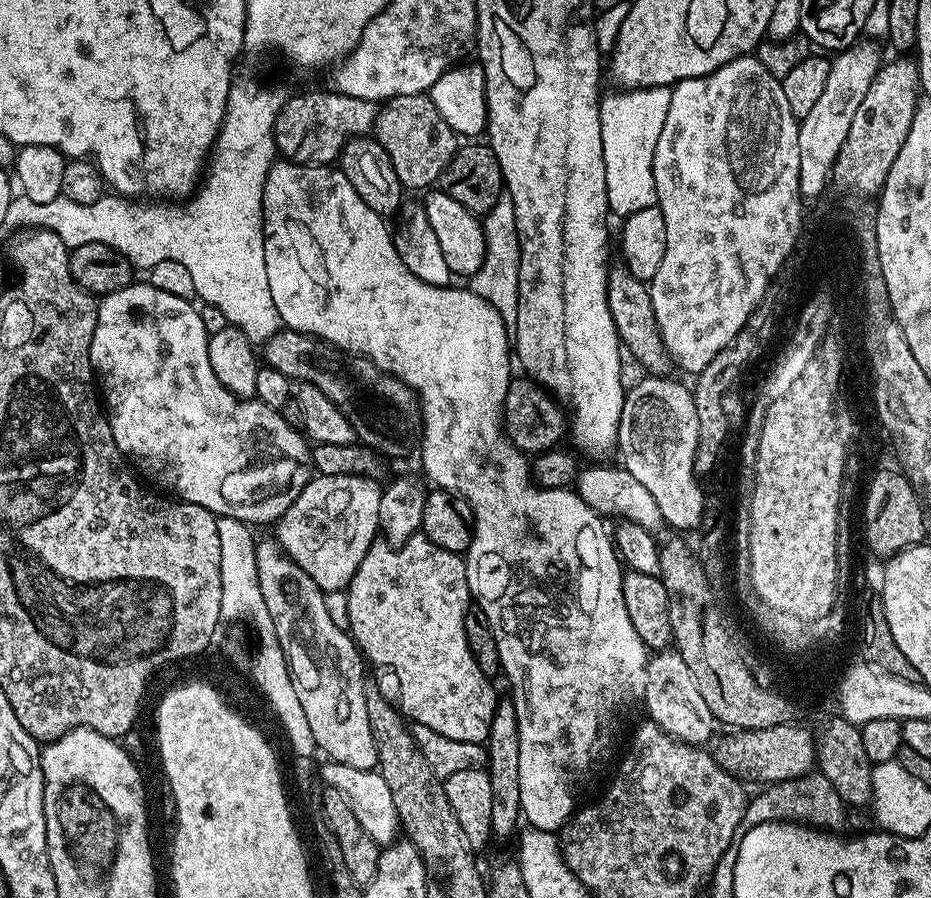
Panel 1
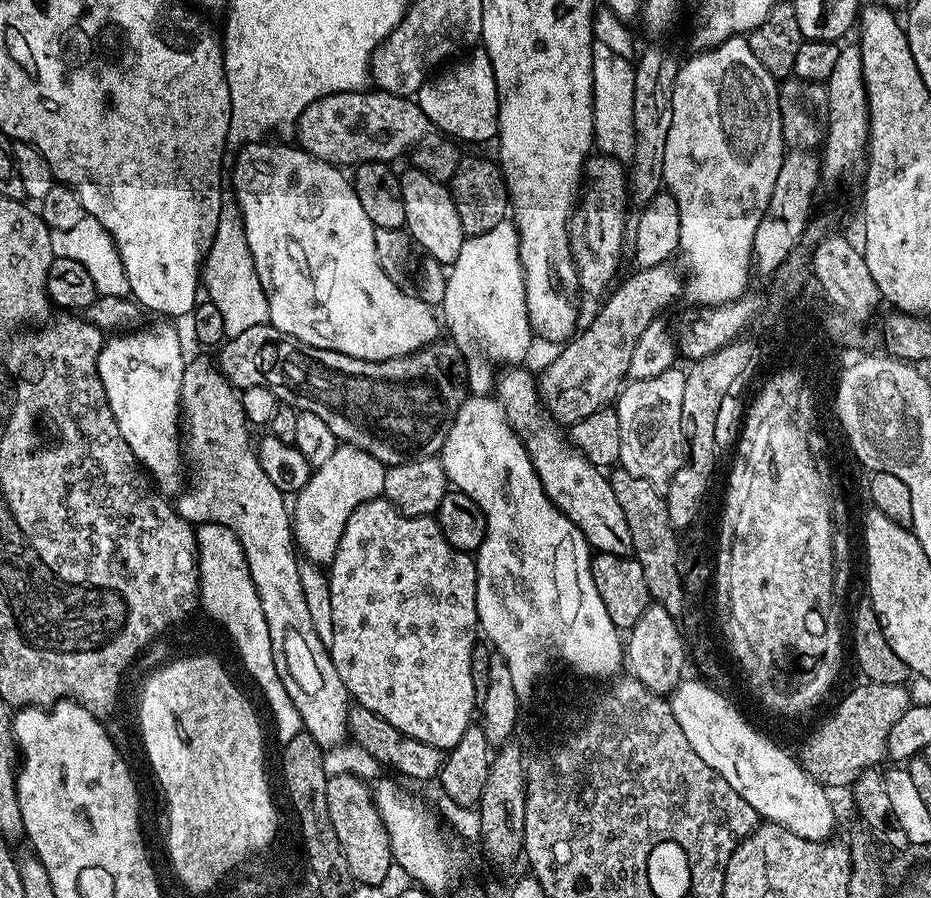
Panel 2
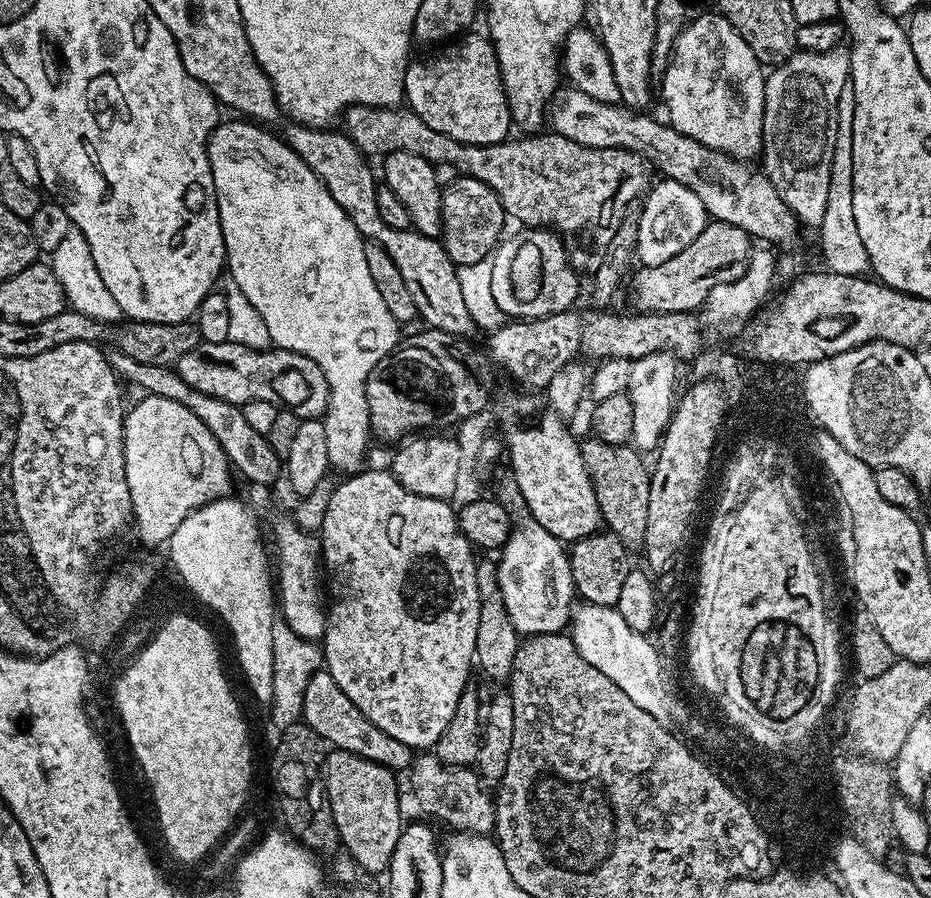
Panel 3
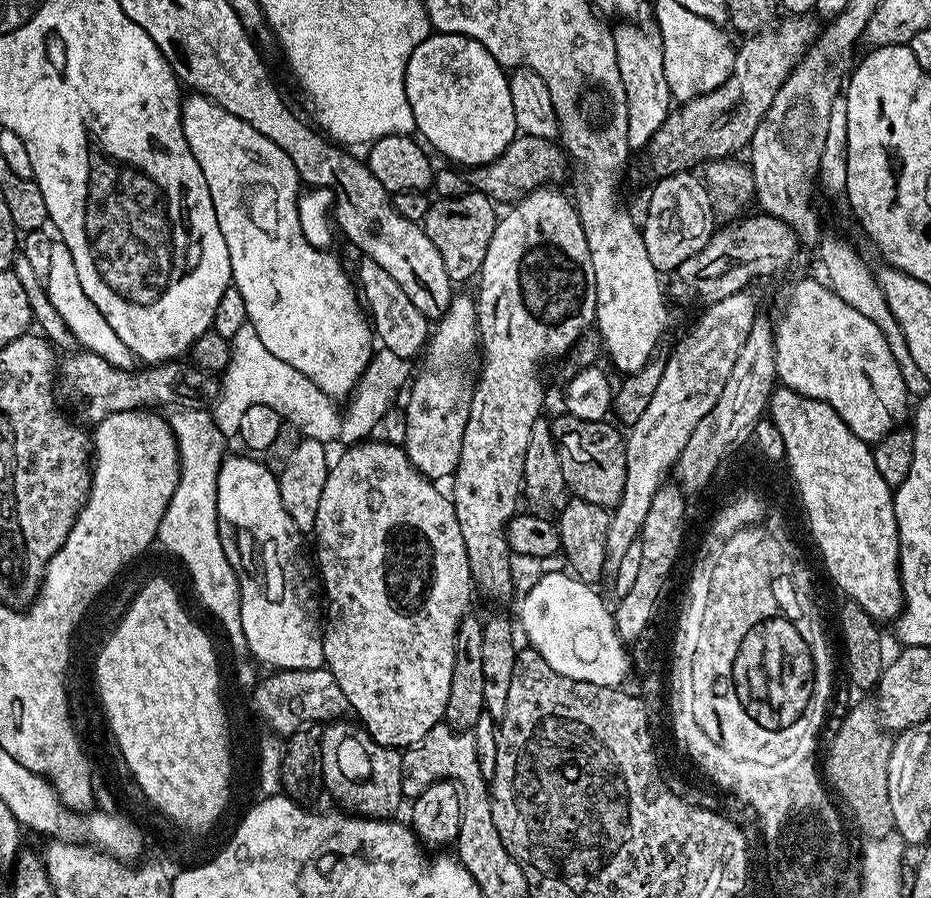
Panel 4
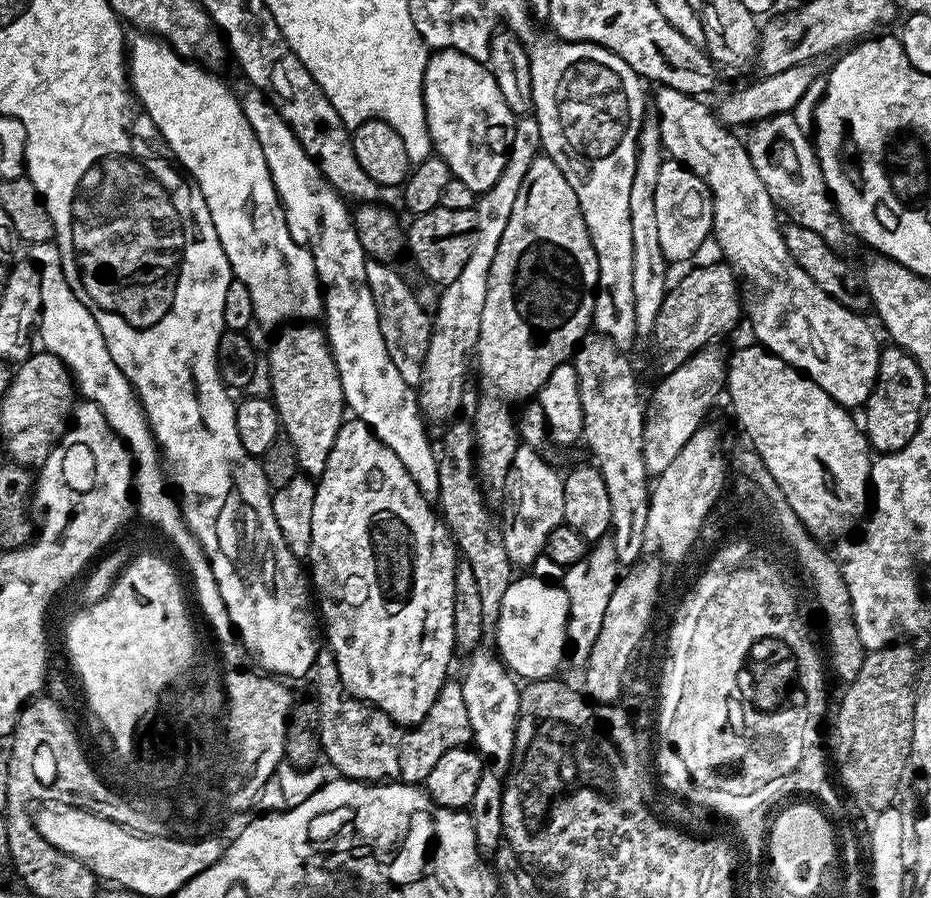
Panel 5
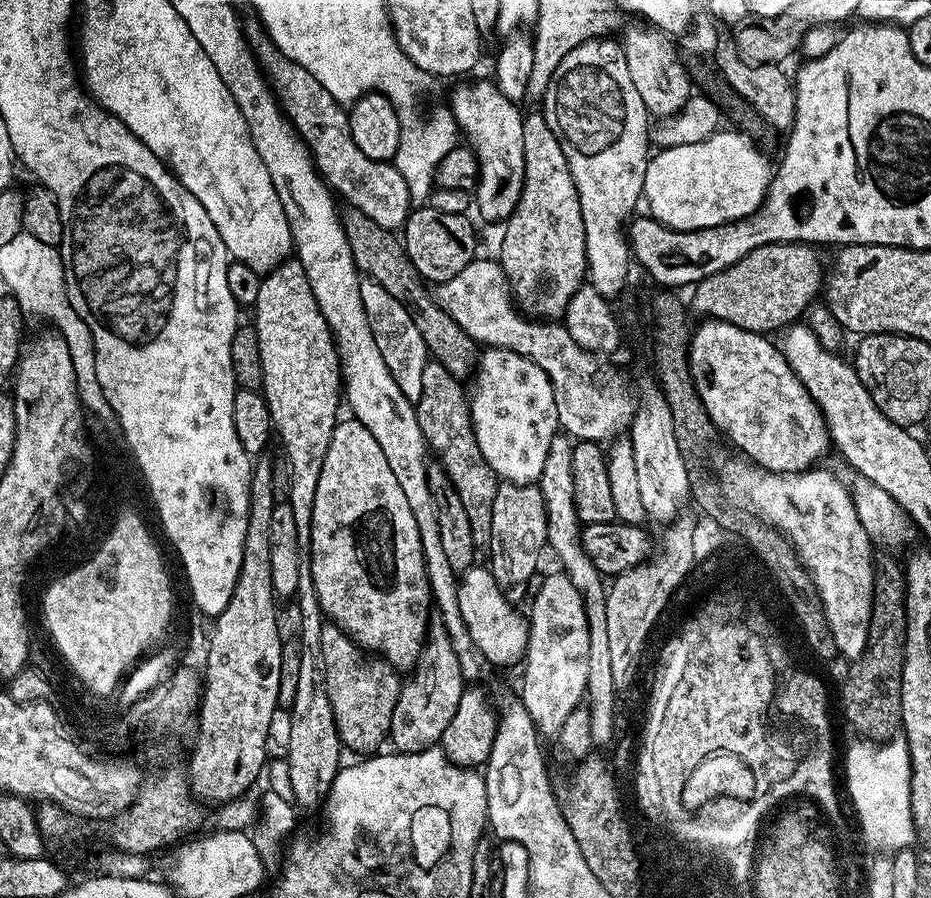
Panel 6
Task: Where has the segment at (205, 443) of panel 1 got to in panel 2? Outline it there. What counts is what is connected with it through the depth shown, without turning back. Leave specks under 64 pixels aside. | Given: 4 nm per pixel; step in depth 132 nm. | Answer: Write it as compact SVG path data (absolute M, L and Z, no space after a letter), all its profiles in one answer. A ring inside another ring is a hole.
M162 323L166 324L152 324L149 328L141 326L135 330L109 335L98 354L98 378L102 378L102 390L106 390L106 398L110 402L114 422L118 422L118 430L122 430L122 438L126 438L126 446L130 446L137 464L151 477L161 493L176 494L182 488L180 467L185 467L186 464L182 455L180 406L186 355L184 356L183 350L180 349L180 336L172 325L175 323Z

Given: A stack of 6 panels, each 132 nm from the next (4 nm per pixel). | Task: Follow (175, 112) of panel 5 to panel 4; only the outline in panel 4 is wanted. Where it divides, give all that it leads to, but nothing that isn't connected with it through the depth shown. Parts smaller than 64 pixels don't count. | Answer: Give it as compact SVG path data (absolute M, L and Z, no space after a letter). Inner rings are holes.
M199 94L189 97L183 101L180 113L182 130L198 166L202 166L202 174L206 174L206 186L212 191L218 230L222 230L226 250L230 250L232 284L246 302L248 323L258 330L258 338L262 338L270 354L282 358L282 362L290 362L294 370L310 378L328 397L351 397L374 359L374 329L358 299L353 277L351 280L344 273L339 258L331 256L331 251L316 248L304 237L297 196L302 181L294 162L270 138L258 134L242 118L234 118L234 114L222 110L210 98Z

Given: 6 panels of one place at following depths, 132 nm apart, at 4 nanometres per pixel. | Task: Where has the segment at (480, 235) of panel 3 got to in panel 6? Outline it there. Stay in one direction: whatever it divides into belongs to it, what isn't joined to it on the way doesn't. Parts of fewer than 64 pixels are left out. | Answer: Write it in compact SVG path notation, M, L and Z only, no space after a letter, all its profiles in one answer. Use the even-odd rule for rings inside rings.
M416 206L409 211L402 229L402 243L417 276L433 285L444 284L477 259L476 232L468 219L467 215L442 214L442 210L427 206Z

